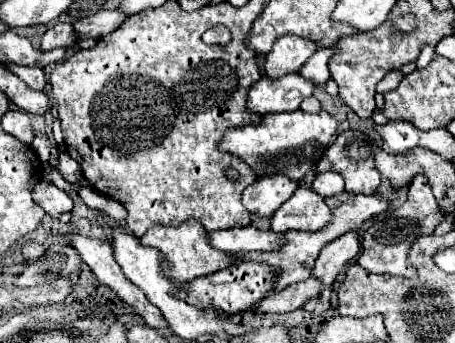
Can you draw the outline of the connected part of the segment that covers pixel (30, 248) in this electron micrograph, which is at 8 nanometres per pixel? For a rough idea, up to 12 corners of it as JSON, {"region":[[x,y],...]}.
{"region":[[37,242],[23,246],[23,256],[27,262],[41,258],[45,248]]}

